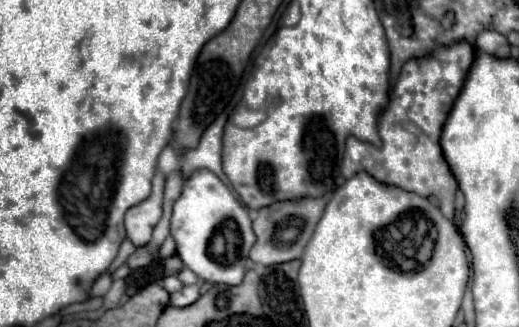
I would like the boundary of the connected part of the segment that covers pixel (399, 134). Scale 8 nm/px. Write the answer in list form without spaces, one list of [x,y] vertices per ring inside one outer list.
[[[467,40],[439,46],[429,56],[407,60],[393,86],[389,104],[377,118],[381,146],[373,146],[369,142],[357,140],[355,136],[349,136],[345,142],[345,156],[341,164],[343,178],[351,178],[353,174],[363,170],[385,184],[395,184],[419,196],[437,196],[443,214],[447,218],[453,218],[455,192],[459,186],[443,156],[439,138],[447,114],[463,88],[473,60],[475,48]]]

